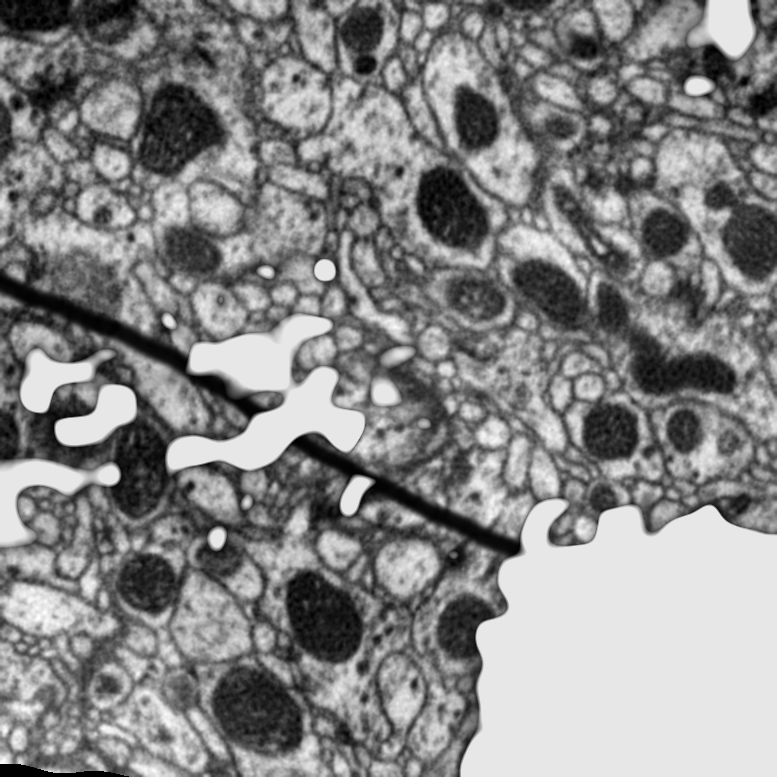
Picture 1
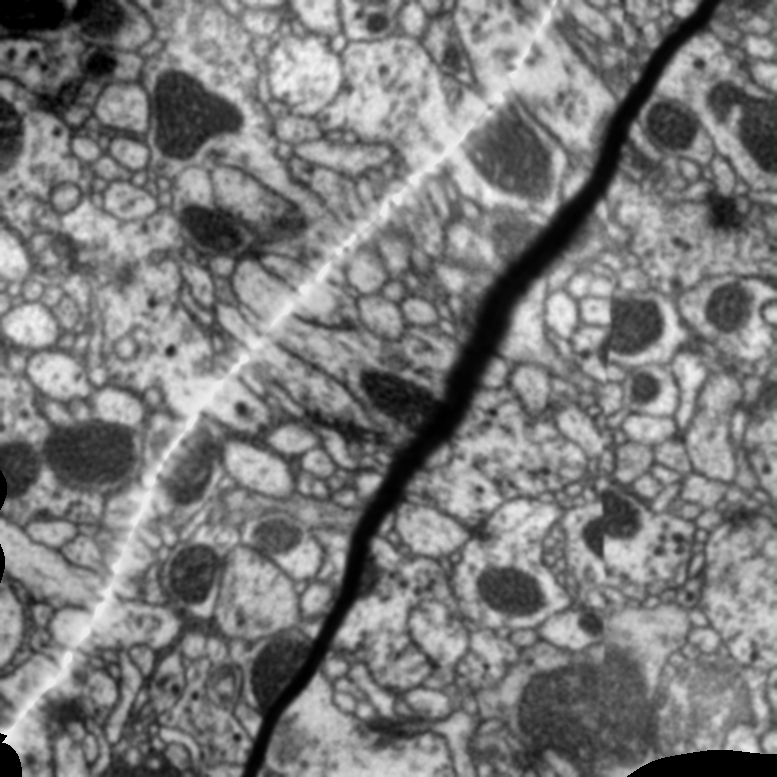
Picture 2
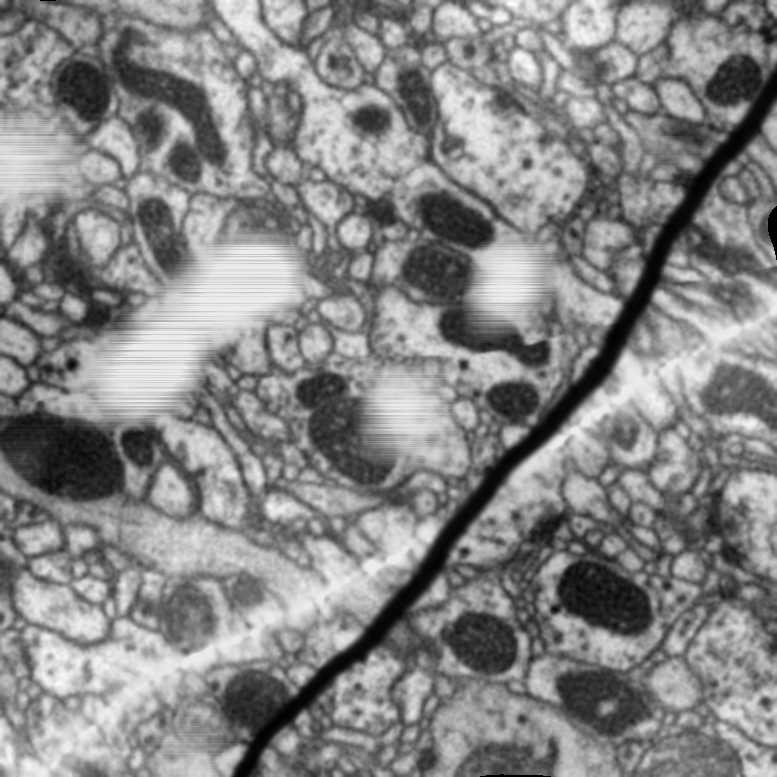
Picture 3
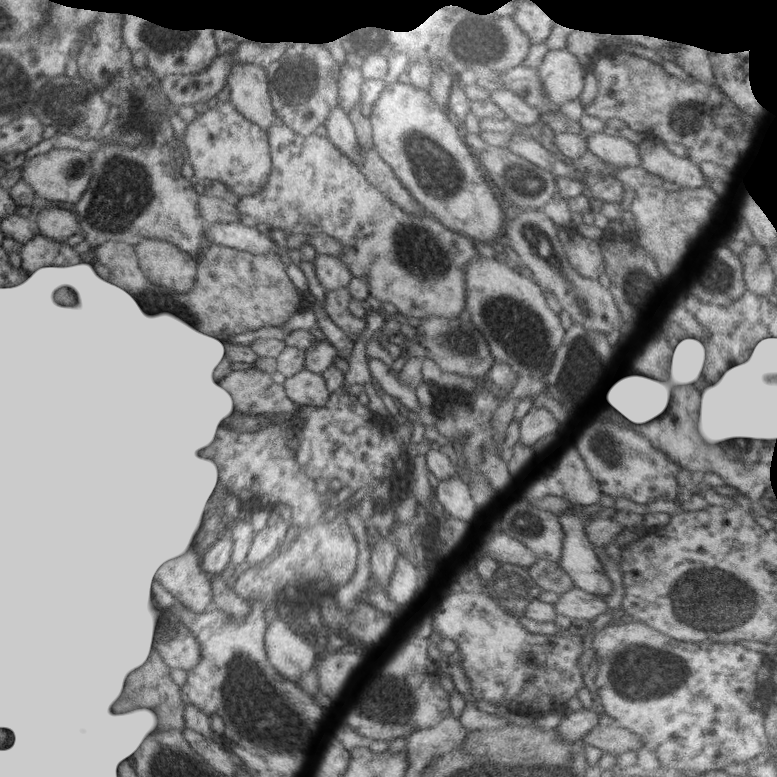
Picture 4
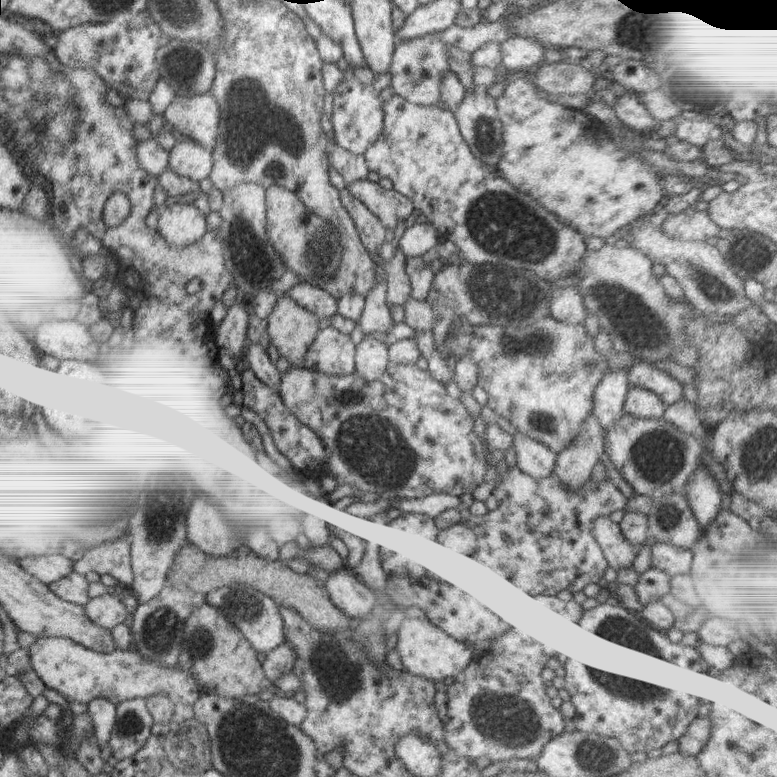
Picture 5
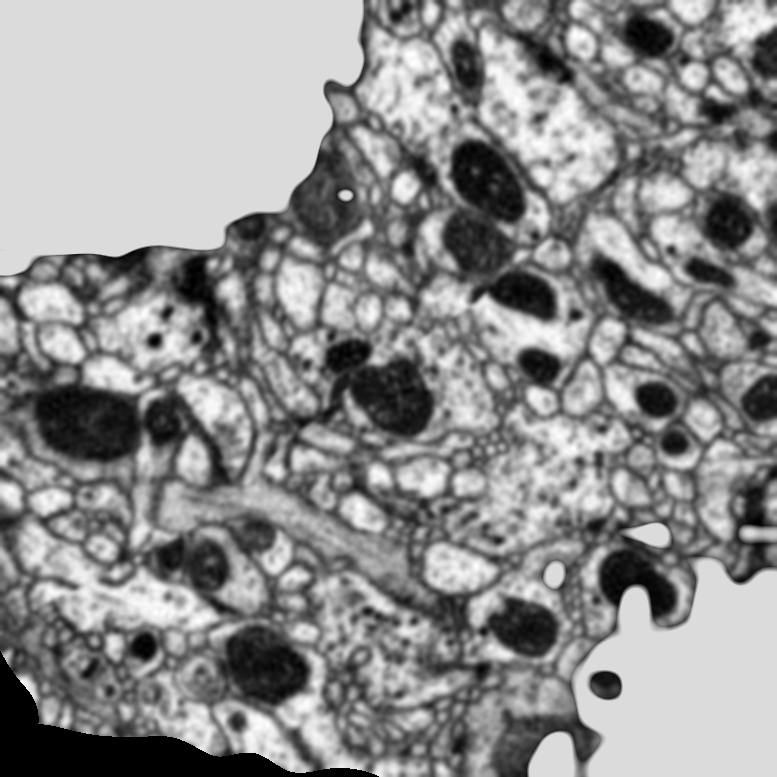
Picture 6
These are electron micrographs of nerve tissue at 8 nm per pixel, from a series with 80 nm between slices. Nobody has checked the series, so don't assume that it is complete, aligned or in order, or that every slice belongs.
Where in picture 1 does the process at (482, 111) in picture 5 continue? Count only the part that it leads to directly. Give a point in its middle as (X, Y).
(414, 99)

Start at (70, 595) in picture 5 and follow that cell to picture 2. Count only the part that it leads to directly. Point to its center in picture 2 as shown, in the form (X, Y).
(85, 554)

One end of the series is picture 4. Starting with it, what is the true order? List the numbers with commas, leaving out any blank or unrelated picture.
4, 1, 2, 5, 6, 3

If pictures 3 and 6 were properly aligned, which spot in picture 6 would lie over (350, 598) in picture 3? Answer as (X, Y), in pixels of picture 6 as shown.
(354, 558)

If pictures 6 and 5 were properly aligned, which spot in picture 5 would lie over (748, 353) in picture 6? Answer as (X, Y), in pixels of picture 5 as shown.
(756, 394)

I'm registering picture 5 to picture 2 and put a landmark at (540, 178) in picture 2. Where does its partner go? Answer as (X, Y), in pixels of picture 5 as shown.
(540, 247)

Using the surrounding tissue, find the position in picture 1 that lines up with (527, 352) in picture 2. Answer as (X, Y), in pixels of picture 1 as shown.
(527, 415)

